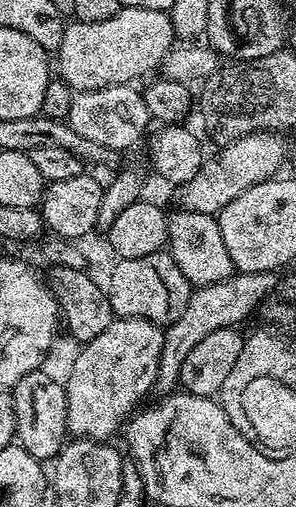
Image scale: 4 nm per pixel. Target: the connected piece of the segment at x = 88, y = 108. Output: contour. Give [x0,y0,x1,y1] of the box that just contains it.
[66,84,152,152]

